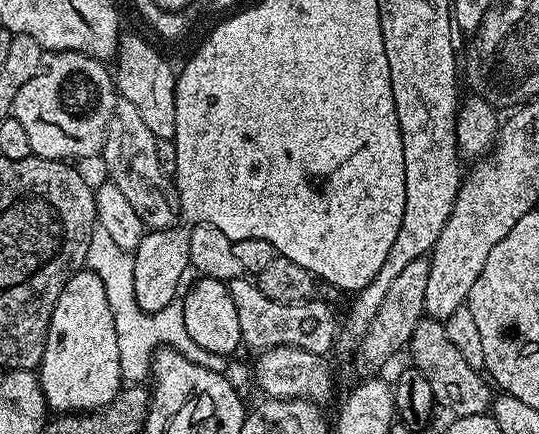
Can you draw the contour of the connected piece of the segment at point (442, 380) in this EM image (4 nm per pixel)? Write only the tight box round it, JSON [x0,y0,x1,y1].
[406,316,494,418]

